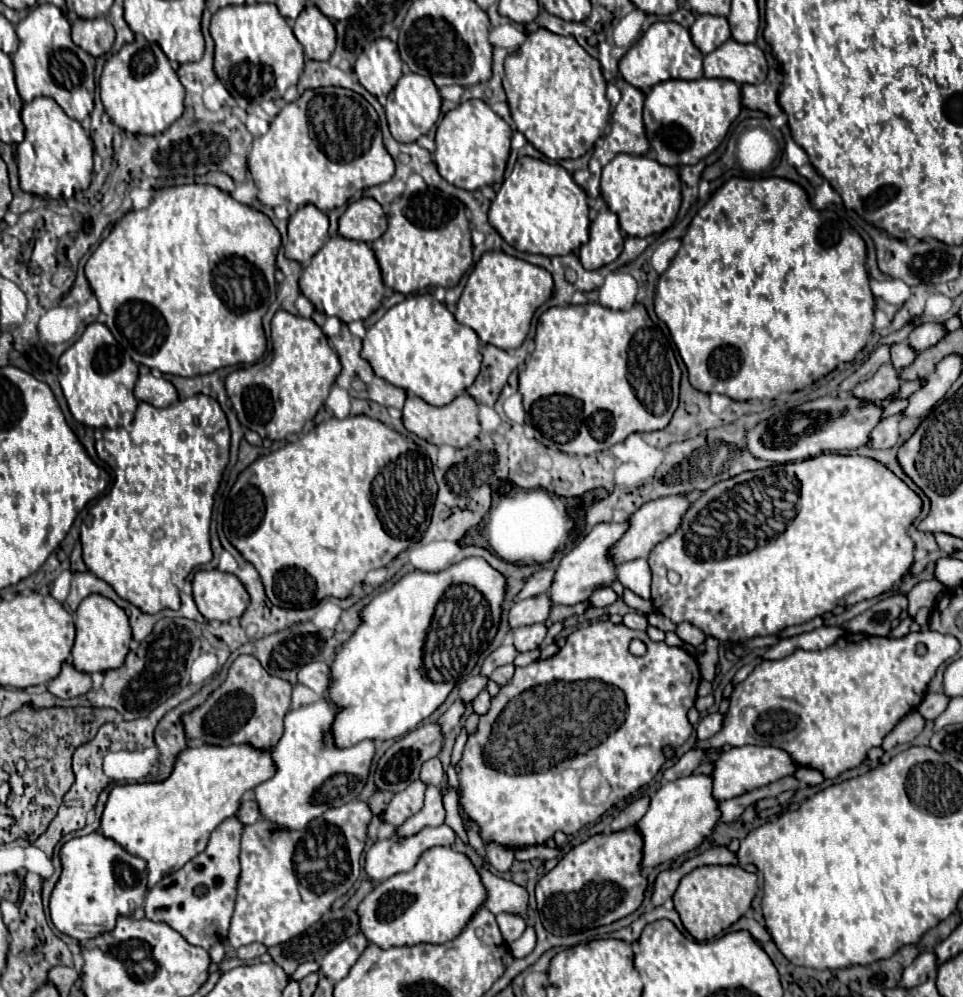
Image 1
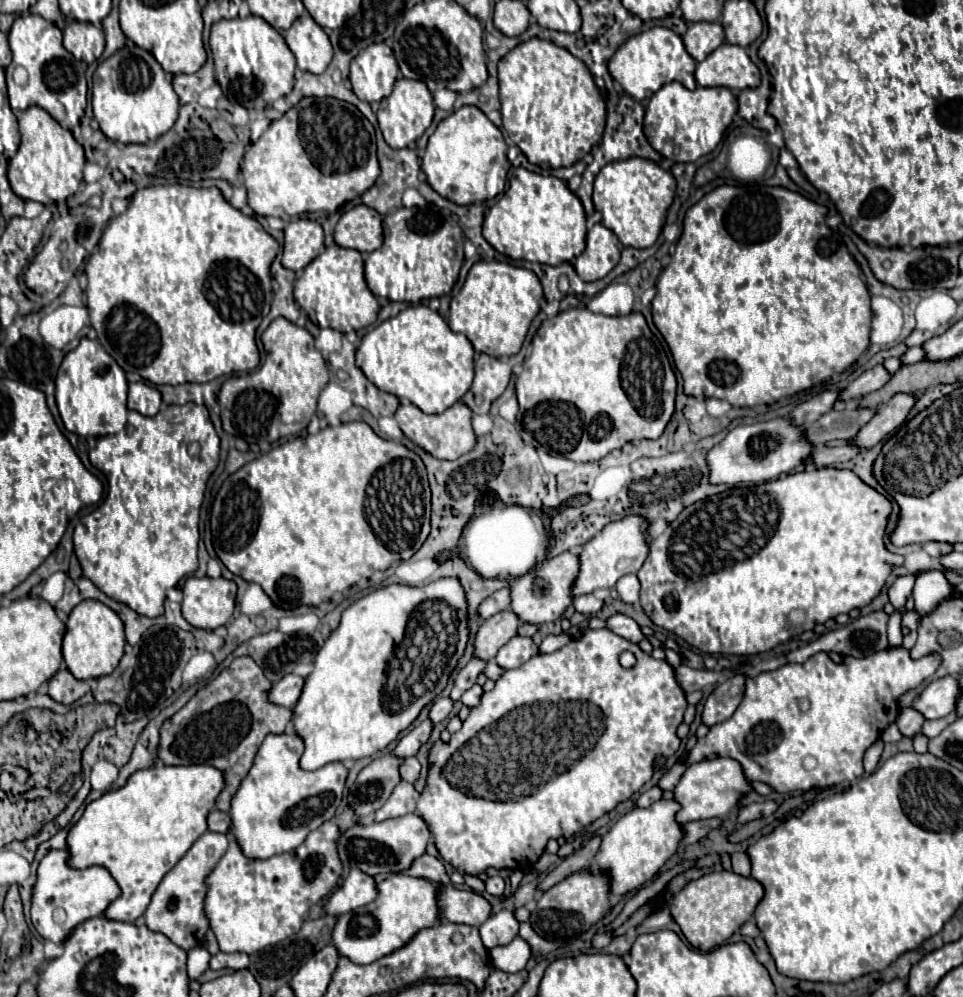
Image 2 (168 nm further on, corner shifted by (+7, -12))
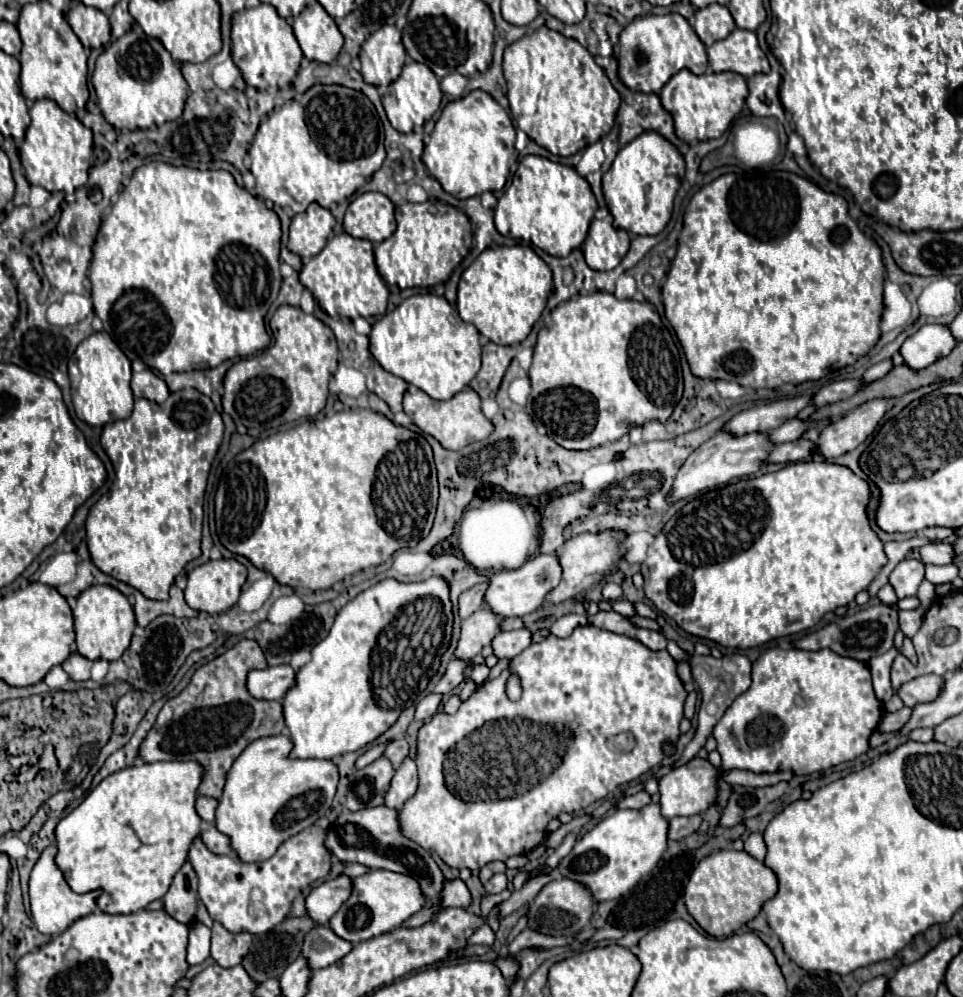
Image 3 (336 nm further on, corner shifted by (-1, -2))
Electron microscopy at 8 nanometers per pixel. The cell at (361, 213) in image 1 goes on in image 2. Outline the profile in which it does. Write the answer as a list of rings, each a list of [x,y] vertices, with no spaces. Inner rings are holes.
[[[358,204],[342,214],[334,230],[334,240],[342,248],[374,252],[382,244],[382,216],[376,210]]]

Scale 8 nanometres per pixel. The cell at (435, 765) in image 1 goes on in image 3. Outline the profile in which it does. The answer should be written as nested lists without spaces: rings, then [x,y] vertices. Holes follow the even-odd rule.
[[[396,738],[396,740],[392,740],[384,756],[390,758],[390,762],[392,762],[394,766],[400,766],[400,762],[408,756],[408,742],[406,742],[404,738]]]

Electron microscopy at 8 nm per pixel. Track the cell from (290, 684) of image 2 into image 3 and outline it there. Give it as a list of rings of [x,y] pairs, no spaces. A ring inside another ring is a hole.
[[[270,666],[252,670],[248,674],[248,690],[260,700],[282,700],[284,694],[296,684],[296,670],[292,666]]]

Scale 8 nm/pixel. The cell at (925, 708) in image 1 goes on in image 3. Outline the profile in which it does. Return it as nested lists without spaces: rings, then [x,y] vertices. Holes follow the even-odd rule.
[[[904,706],[902,710],[898,710],[898,712],[894,712],[894,714],[884,712],[878,730],[880,730],[880,732],[886,732],[886,734],[888,734],[888,732],[898,732],[898,730],[908,722],[910,716],[912,716],[912,708],[908,708],[908,706]]]

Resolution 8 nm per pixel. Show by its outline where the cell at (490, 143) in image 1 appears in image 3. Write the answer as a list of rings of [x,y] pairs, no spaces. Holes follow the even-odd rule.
[[[472,90],[468,96],[450,102],[442,110],[422,160],[448,194],[464,200],[504,188],[510,178],[510,168],[518,162],[514,142],[516,130],[506,110],[484,90]]]

